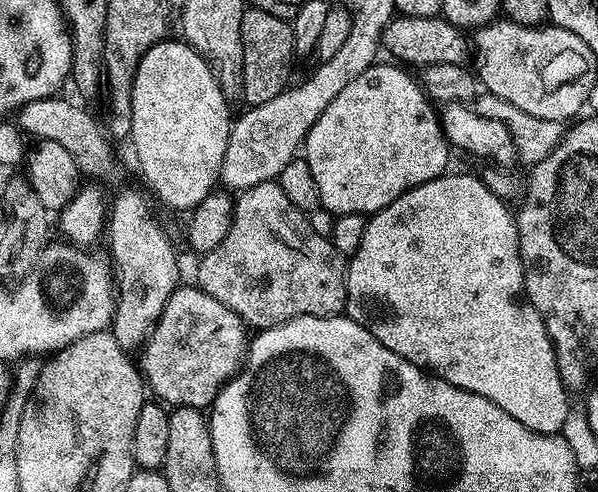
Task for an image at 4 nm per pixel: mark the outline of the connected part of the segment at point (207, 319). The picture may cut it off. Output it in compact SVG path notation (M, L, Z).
M179 286L154 323L140 349L140 371L146 387L163 405L209 409L219 389L244 363L248 351L247 325L224 302L216 302L197 286Z

